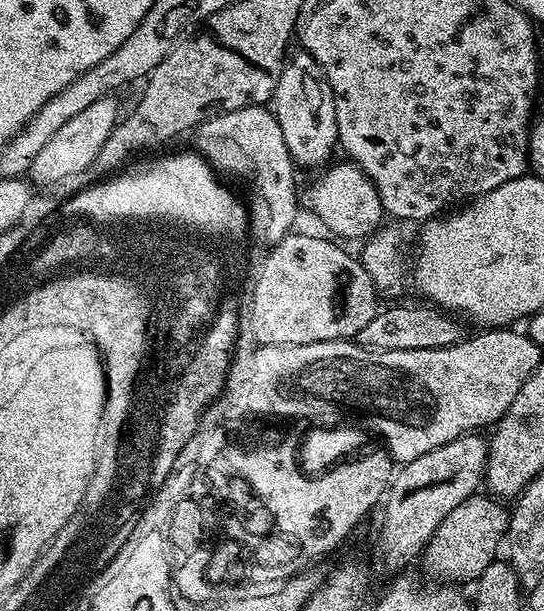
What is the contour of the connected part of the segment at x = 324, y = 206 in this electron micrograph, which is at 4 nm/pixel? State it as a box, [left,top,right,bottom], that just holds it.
[309,164,382,239]

